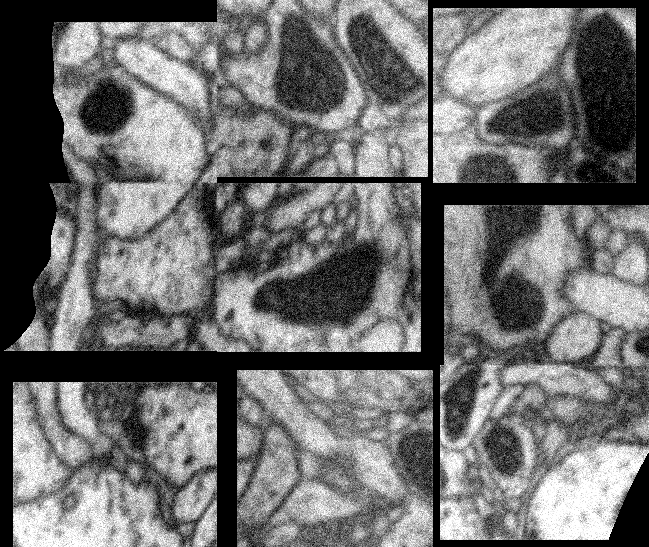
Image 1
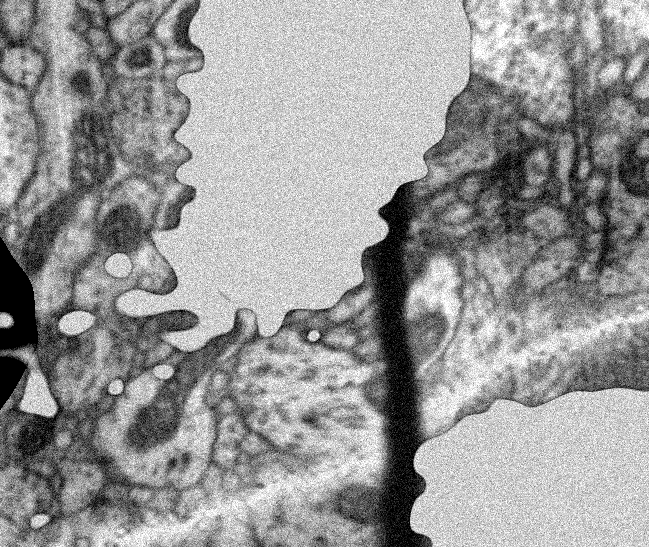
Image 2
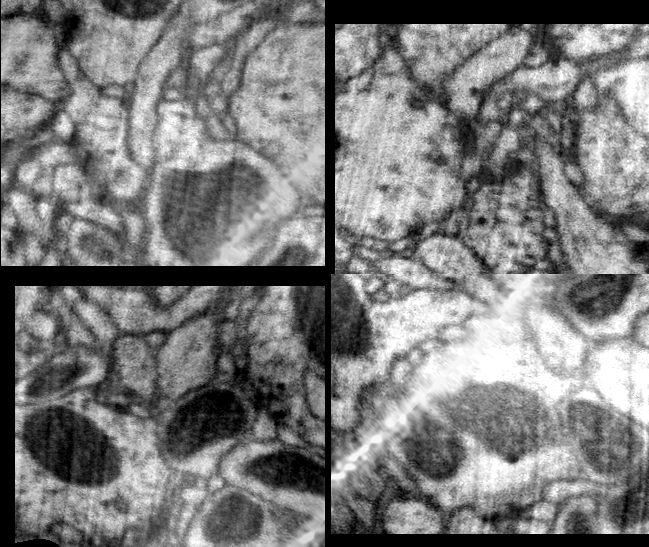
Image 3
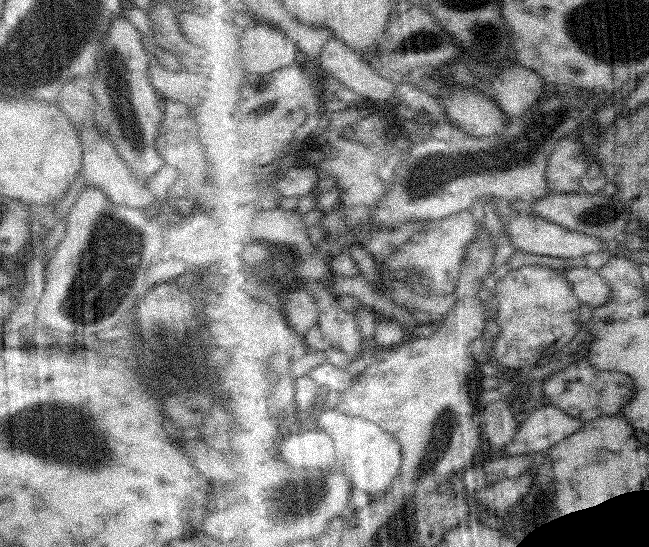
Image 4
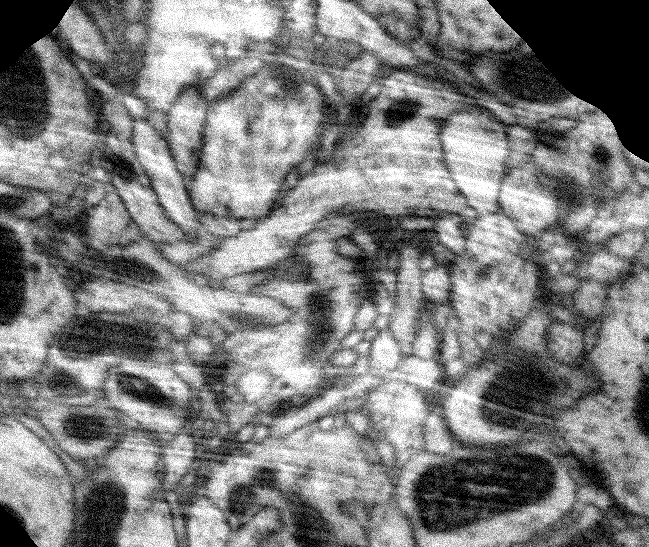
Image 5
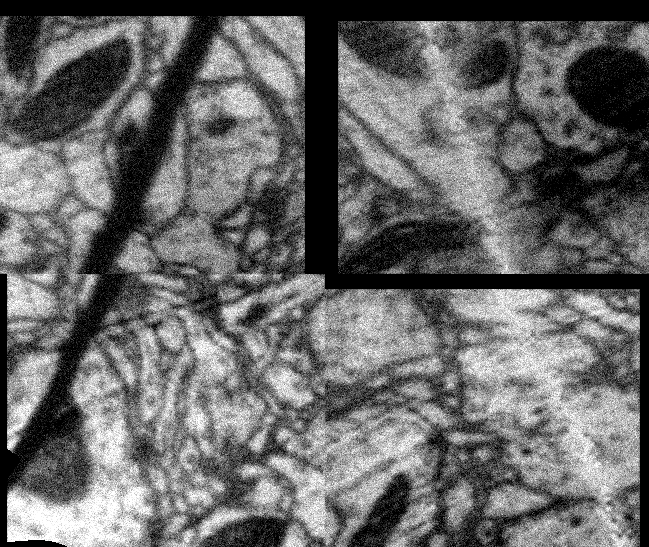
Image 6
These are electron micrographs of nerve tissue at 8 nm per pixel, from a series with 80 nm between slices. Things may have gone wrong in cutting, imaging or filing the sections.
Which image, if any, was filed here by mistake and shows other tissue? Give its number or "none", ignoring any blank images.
2

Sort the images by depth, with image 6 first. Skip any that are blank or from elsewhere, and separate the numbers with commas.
6, 4, 5, 1, 3

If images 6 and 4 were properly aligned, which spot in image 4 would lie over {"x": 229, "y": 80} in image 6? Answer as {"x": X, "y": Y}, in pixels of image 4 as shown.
{"x": 280, "y": 69}

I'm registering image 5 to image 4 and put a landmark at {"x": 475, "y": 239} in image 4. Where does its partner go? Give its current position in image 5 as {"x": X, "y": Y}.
{"x": 247, "y": 263}

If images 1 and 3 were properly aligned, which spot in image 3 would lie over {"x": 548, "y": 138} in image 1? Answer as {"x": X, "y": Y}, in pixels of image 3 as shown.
{"x": 589, "y": 458}

